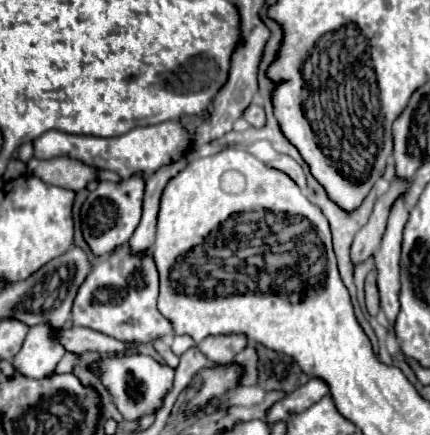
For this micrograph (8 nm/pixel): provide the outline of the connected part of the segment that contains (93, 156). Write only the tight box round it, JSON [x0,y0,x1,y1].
[34,122,188,178]

